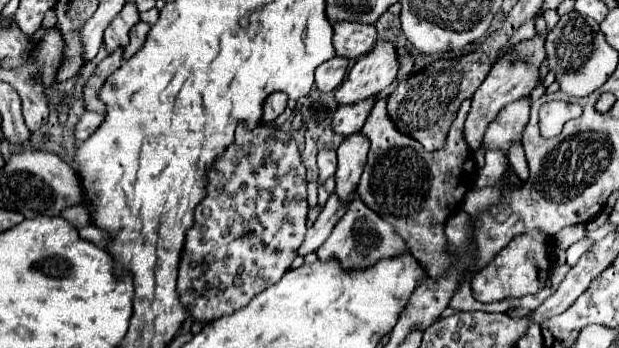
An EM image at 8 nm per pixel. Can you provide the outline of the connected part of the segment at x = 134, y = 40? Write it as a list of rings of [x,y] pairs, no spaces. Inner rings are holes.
[[[139,22],[139,24],[135,24],[131,28],[131,32],[129,32],[129,46],[125,46],[125,50],[123,50],[123,58],[125,60],[131,58],[143,46],[143,42],[145,42],[145,38],[149,34],[149,28],[151,26],[147,22]]]

